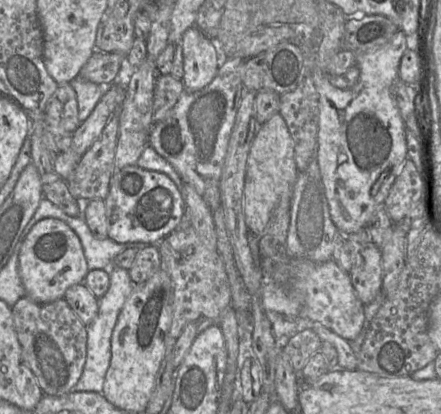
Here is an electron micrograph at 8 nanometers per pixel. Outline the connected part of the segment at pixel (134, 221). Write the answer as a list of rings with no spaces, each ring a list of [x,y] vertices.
[[[136,165],[115,169],[104,202],[108,219],[108,238],[120,244],[159,244],[185,219],[186,205],[176,184],[163,173]]]

